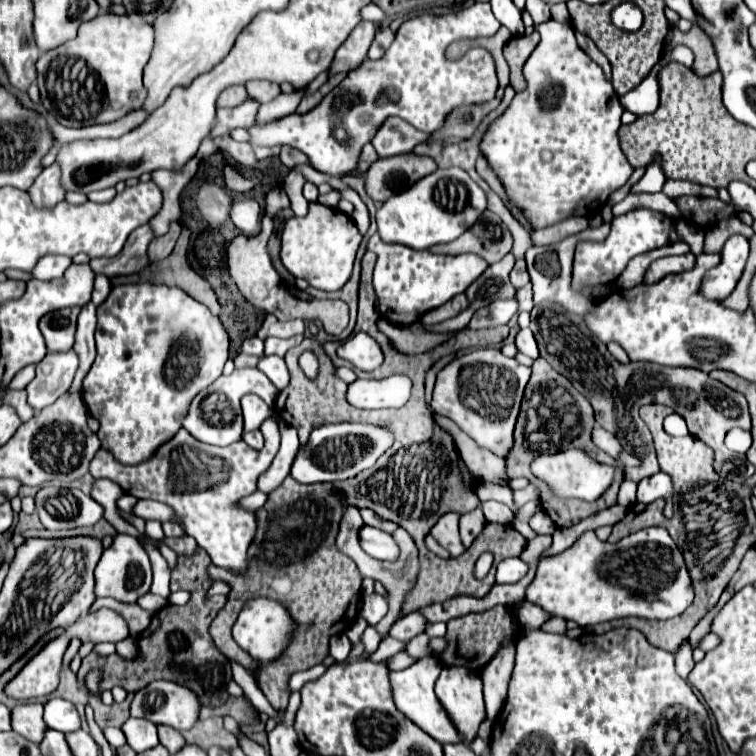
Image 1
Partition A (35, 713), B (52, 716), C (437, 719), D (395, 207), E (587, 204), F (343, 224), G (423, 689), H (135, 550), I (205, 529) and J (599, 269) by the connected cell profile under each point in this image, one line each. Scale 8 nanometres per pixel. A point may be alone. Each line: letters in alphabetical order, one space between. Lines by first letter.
A
B
C G
D
E
F
H
I
J

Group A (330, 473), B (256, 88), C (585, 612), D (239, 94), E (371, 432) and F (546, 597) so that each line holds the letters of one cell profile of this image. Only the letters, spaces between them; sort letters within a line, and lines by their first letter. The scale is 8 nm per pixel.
A E
B
C F
D

